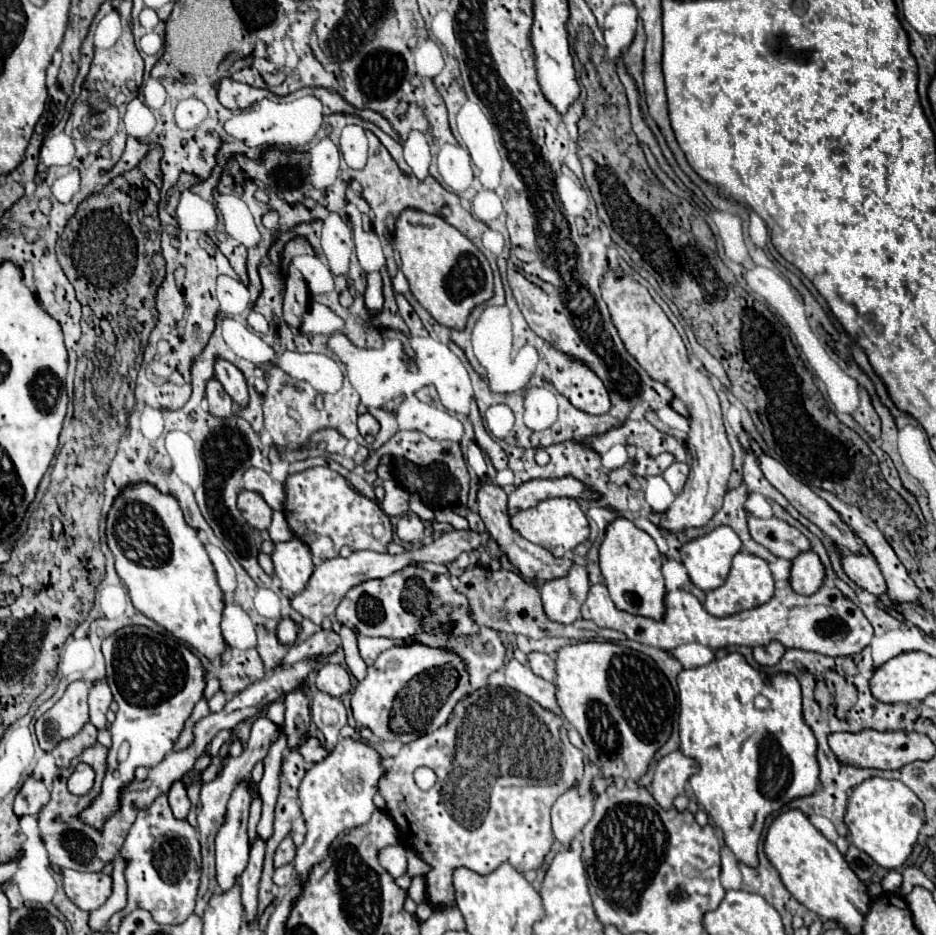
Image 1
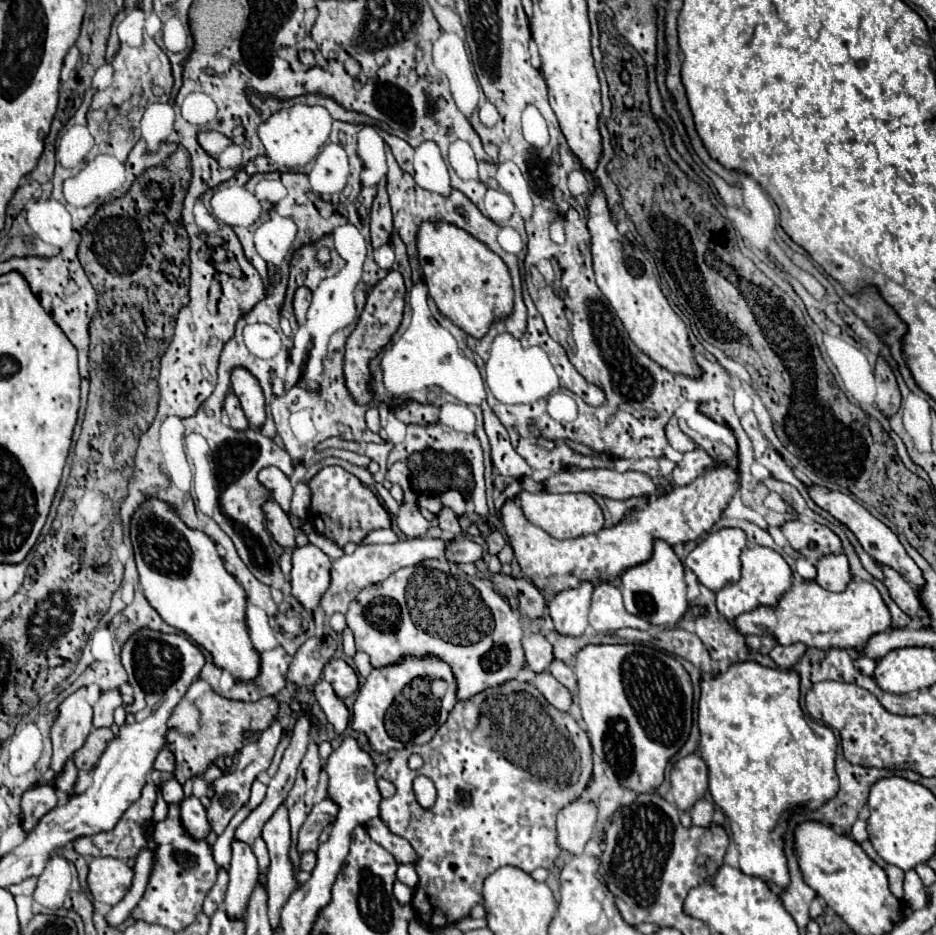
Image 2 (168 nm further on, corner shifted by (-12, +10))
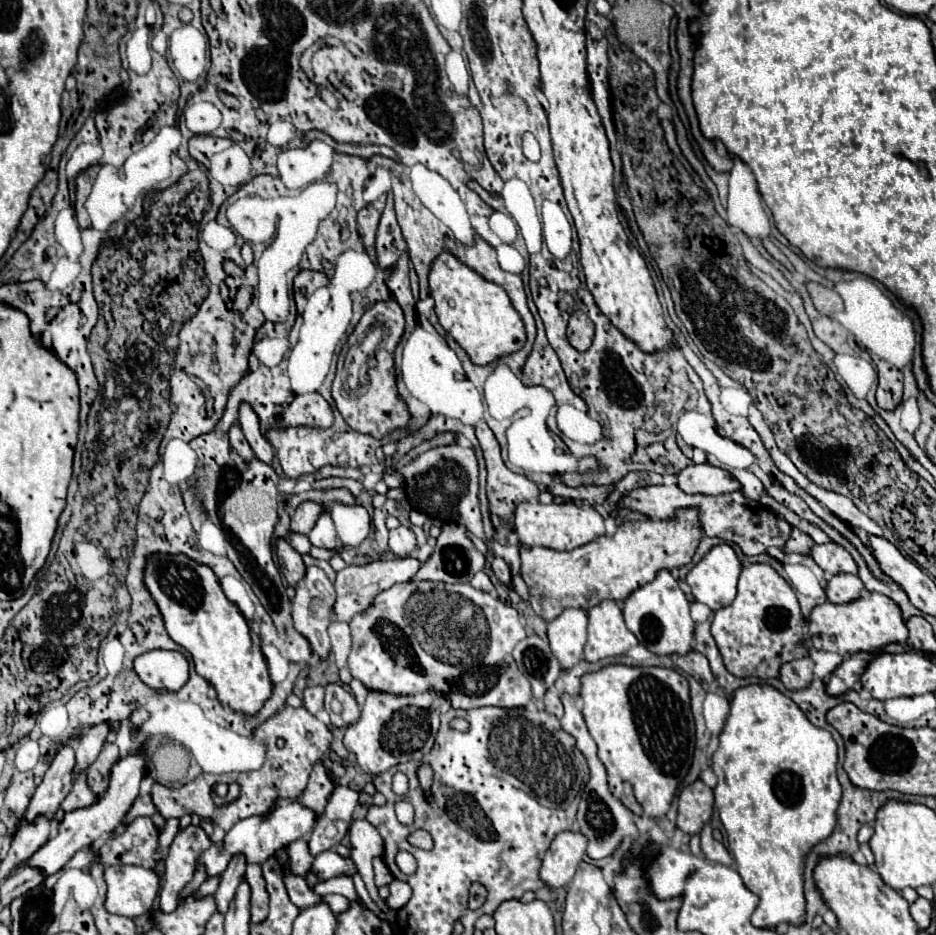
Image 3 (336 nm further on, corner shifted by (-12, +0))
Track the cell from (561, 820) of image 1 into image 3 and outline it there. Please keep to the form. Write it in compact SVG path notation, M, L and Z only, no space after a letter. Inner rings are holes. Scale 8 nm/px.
M562 831L552 841L540 867L540 879L548 889L560 889L572 881L578 863L584 859L584 835Z

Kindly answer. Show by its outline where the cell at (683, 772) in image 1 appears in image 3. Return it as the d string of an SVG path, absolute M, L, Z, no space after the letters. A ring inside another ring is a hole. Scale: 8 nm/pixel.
M700 779L682 789L678 797L678 829L688 835L698 835L710 821L714 793Z

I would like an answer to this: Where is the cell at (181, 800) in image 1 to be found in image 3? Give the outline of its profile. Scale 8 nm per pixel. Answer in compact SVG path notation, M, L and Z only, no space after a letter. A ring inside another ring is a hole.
M186 827L180 831L166 855L164 887L160 893L160 911L172 913L178 907L178 891L192 879L196 869L196 855L212 843L200 827Z

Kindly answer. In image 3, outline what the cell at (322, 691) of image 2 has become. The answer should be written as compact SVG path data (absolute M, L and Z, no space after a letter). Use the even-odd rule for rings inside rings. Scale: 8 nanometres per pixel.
M318 685L306 687L306 691L304 691L304 707L312 715L316 715L324 707L324 687L318 687Z

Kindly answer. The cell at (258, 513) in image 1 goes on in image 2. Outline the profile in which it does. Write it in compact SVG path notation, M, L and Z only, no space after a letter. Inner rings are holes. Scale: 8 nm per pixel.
M268 499L268 501L264 501L262 509L264 509L264 515L266 515L266 527L272 533L272 537L282 547L294 547L296 545L294 543L296 529L292 527L292 523L290 523L288 515L282 511L282 507L274 499Z

